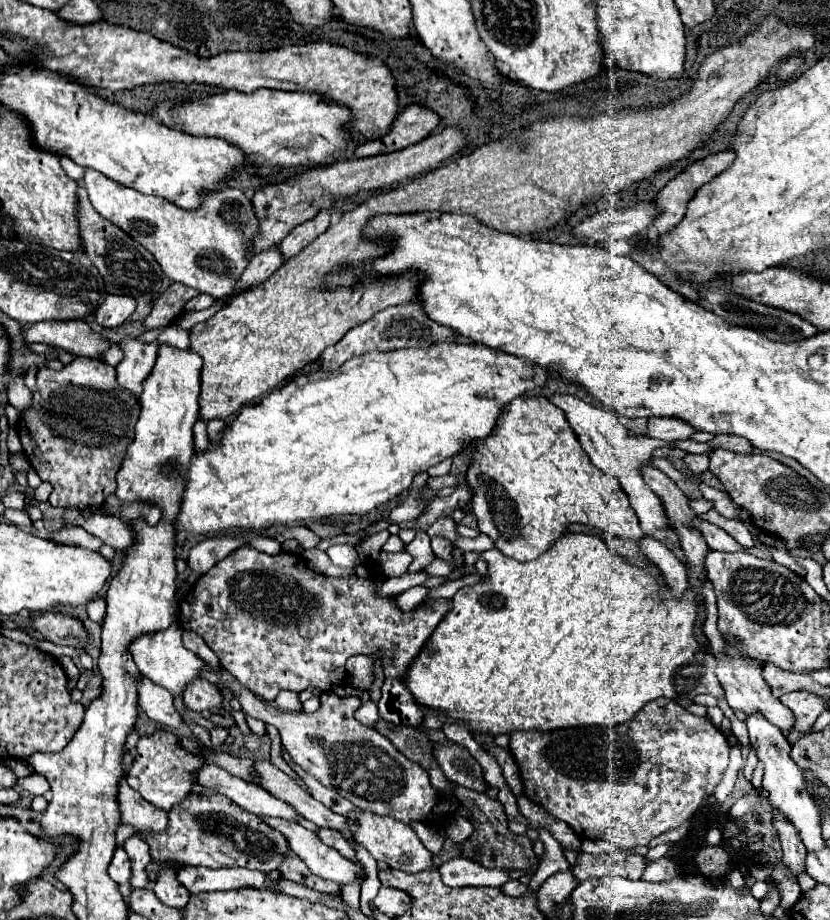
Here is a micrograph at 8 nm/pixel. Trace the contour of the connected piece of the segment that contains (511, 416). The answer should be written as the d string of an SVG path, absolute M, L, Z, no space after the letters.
M519 396L509 402L499 418L491 436L483 440L469 442L463 452L469 452L469 466L465 480L473 490L471 508L479 520L479 530L493 538L495 548L499 548L509 558L527 562L543 554L555 538L565 534L567 524L581 522L605 530L603 538L609 548L617 554L623 554L631 564L645 566L649 560L639 552L637 540L643 538L635 510L629 506L629 498L623 492L617 478L603 474L589 458L587 452L579 446L579 440L571 432L565 414L543 396Z

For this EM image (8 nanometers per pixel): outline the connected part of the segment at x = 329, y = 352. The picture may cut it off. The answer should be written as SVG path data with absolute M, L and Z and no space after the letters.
M411 302L411 304L401 304L401 306L393 306L387 308L383 312L377 312L371 320L351 328L343 340L339 340L337 344L329 346L321 356L319 356L319 364L323 370L335 370L339 368L343 362L347 362L353 356L361 356L365 352L389 352L389 350L397 350L397 348L411 348L411 346L431 346L437 342L457 342L459 334L455 334L449 326L439 326L437 322L431 322L431 318L427 318L427 312L423 310L423 306L419 306L419 302Z

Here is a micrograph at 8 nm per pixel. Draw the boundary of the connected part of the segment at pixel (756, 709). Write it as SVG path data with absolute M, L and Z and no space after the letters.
M725 642L725 644L727 644L725 652L731 656L731 660L729 662L719 662L719 666L715 670L719 682L721 682L723 690L725 690L725 702L733 710L741 710L745 714L763 714L763 718L771 720L787 736L795 728L793 712L787 706L783 706L779 698L775 698L771 694L771 688L765 684L765 680L761 676L761 668L749 664L749 658L741 656L741 652L735 650L735 644L729 644L729 642Z

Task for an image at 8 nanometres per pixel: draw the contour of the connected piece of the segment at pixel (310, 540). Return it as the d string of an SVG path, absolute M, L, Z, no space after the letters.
M295 526L295 528L287 528L287 530L283 530L283 534L275 534L273 538L277 538L279 542L283 542L283 540L287 540L287 538L295 538L295 540L299 542L301 550L315 548L315 546L321 542L321 538L319 538L319 536L317 536L313 530L309 530L307 526Z

